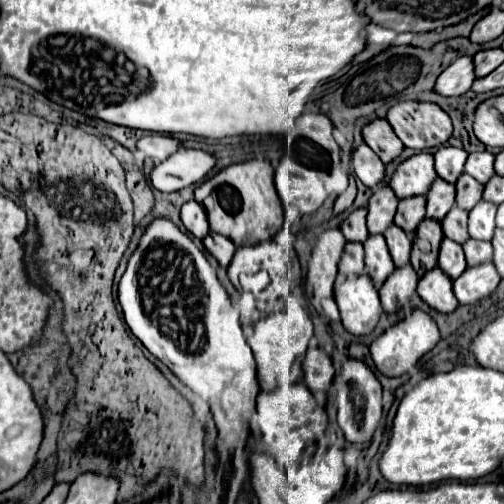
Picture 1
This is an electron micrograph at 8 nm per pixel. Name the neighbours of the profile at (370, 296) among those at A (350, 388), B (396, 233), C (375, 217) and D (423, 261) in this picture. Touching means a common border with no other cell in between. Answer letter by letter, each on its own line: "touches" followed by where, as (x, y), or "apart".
A: apart
B: apart
C: apart
D: apart

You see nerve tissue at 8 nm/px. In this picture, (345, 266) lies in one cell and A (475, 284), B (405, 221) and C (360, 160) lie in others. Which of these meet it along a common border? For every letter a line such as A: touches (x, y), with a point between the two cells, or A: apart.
A: apart
B: apart
C: apart

